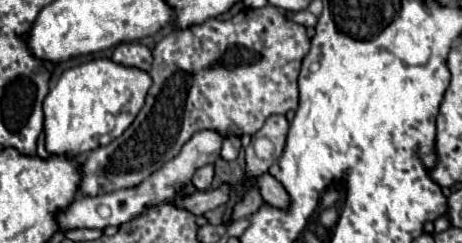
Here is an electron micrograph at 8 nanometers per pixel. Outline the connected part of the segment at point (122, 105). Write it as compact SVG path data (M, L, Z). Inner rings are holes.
M93 58L65 70L43 102L47 152L73 158L109 144L131 126L149 88L149 72L115 64L111 58Z

